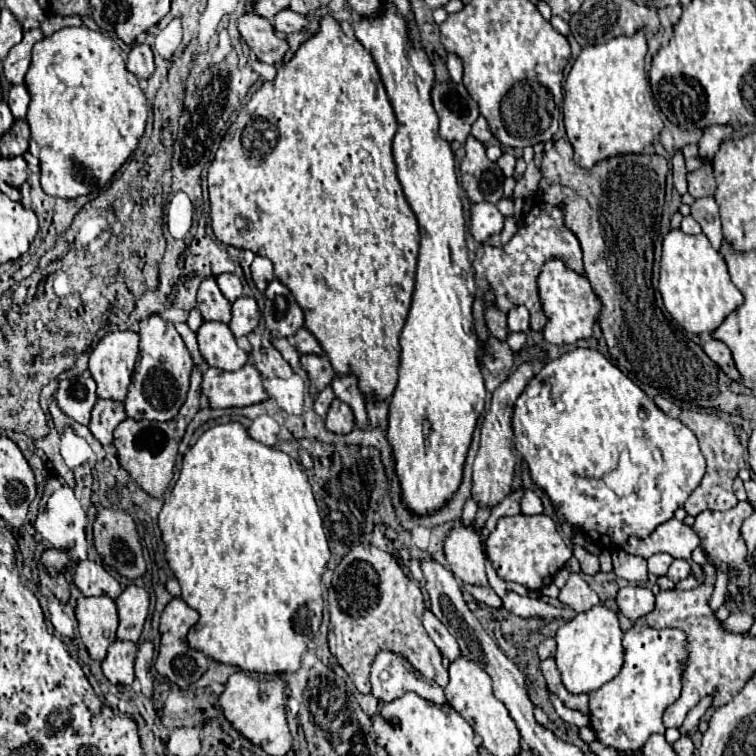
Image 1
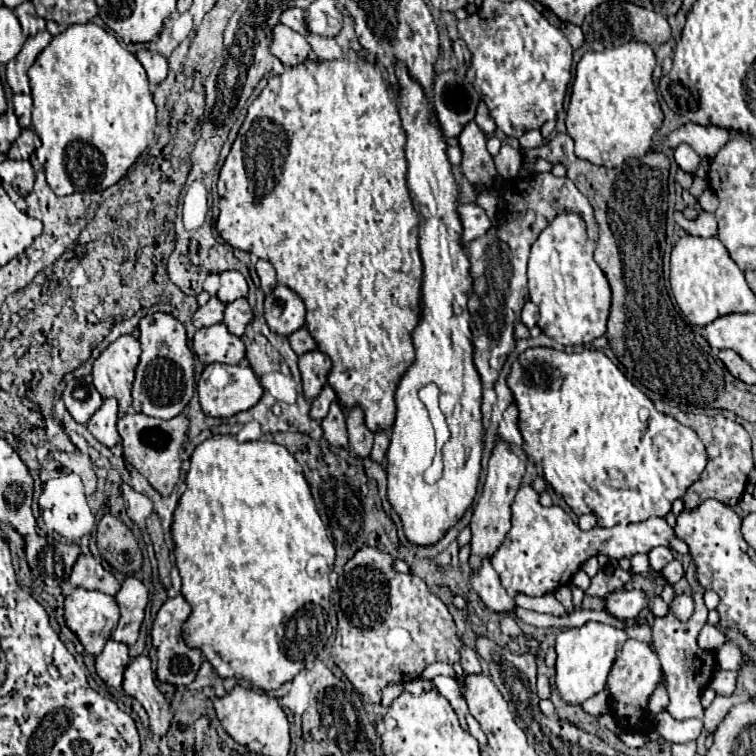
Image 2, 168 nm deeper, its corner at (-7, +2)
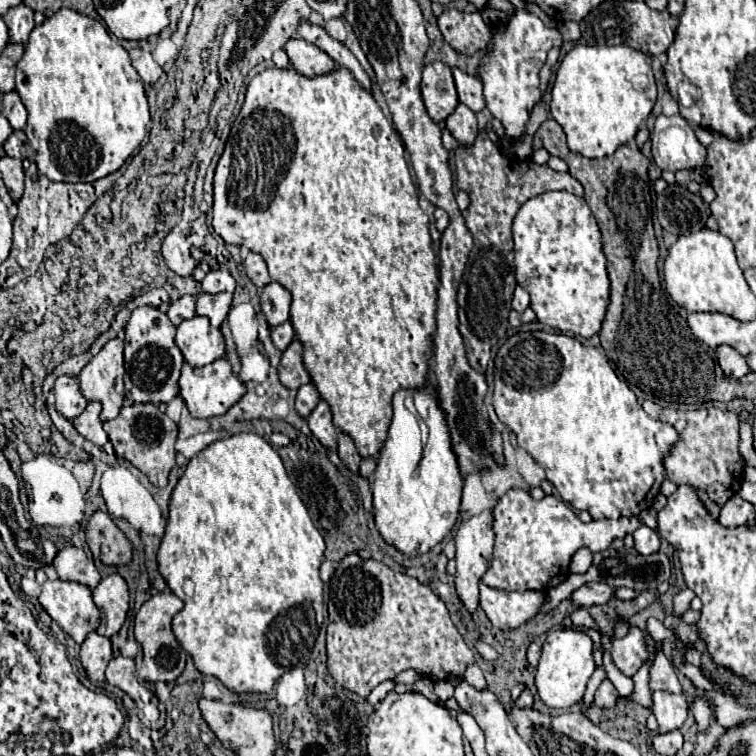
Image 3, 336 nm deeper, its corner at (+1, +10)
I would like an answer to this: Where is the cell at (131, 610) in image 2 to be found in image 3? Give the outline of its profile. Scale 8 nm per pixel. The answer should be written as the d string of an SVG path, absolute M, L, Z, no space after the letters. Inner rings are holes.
M110 574L102 578L102 582L92 590L92 598L102 614L102 622L96 632L108 638L118 634L120 626L126 620L128 598L130 598L124 578L118 574Z

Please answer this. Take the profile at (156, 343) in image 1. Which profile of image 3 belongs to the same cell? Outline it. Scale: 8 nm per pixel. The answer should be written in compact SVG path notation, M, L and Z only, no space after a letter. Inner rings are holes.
M142 306L132 312L126 324L126 338L124 338L124 362L126 362L124 386L126 394L132 400L160 404L170 402L178 394L178 378L184 358L180 348L174 344L174 334L176 326L158 308Z

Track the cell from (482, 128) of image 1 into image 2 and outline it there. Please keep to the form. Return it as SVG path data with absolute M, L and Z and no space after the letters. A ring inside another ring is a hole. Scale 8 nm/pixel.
M484 102L478 106L478 112L476 112L474 122L476 122L478 128L480 128L482 132L486 132L486 134L492 134L492 132L496 130L496 124L494 124L494 120L492 120L492 116L490 116L490 112L488 112L488 108L486 108Z

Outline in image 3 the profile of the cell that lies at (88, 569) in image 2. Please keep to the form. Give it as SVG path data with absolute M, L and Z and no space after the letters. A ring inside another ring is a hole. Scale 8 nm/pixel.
M66 544L62 550L58 550L52 566L56 568L60 580L78 582L88 588L96 588L100 582L100 572L96 570L94 560L90 560L82 548L72 544Z

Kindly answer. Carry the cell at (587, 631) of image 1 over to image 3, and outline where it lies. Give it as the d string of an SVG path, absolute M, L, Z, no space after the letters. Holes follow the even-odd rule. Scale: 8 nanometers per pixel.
M552 630L542 646L542 658L536 668L534 684L540 700L548 708L570 708L584 696L586 682L592 676L596 664L592 660L592 640L582 630Z

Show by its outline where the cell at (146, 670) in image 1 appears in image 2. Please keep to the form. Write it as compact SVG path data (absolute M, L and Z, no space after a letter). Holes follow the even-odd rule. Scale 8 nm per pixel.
M146 654L134 658L132 664L126 666L122 692L136 698L148 712L150 730L154 734L166 734L172 720L172 710L164 694L158 690L154 672L150 666L150 658Z

